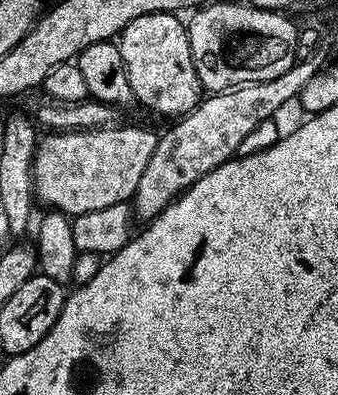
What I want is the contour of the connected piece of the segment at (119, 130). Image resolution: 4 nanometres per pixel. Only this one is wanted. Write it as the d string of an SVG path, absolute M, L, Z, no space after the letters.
M122 125L105 130L63 130L47 133L39 141L34 153L35 199L41 205L43 202L46 208L60 210L67 216L96 212L96 208L112 208L112 204L130 202L140 184L140 176L144 176L148 160L152 160L152 152L156 152L158 134L145 130L142 126Z

